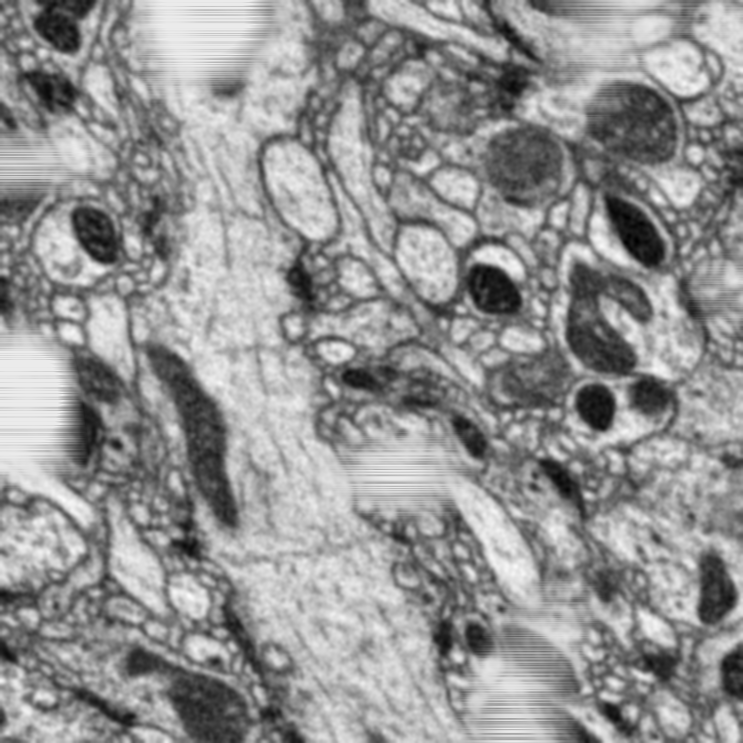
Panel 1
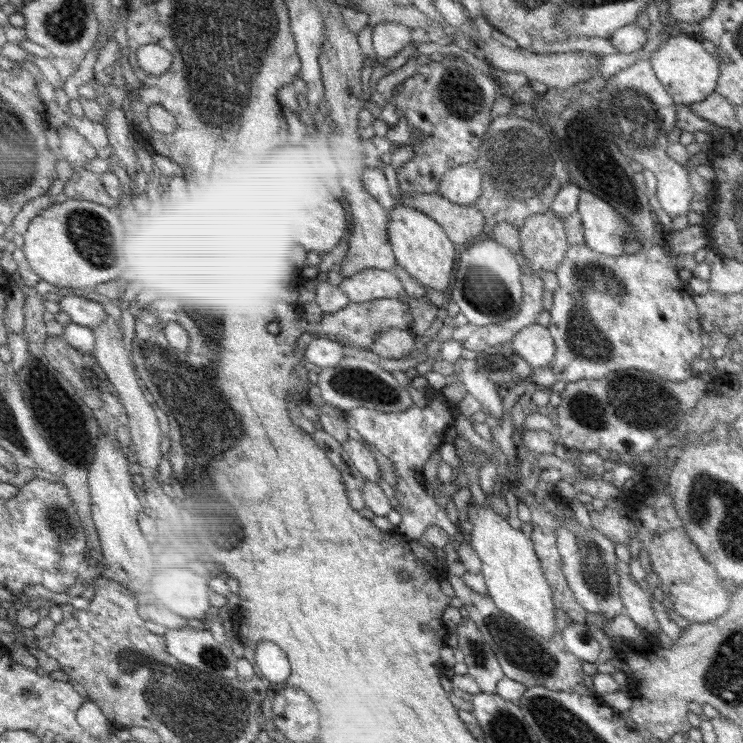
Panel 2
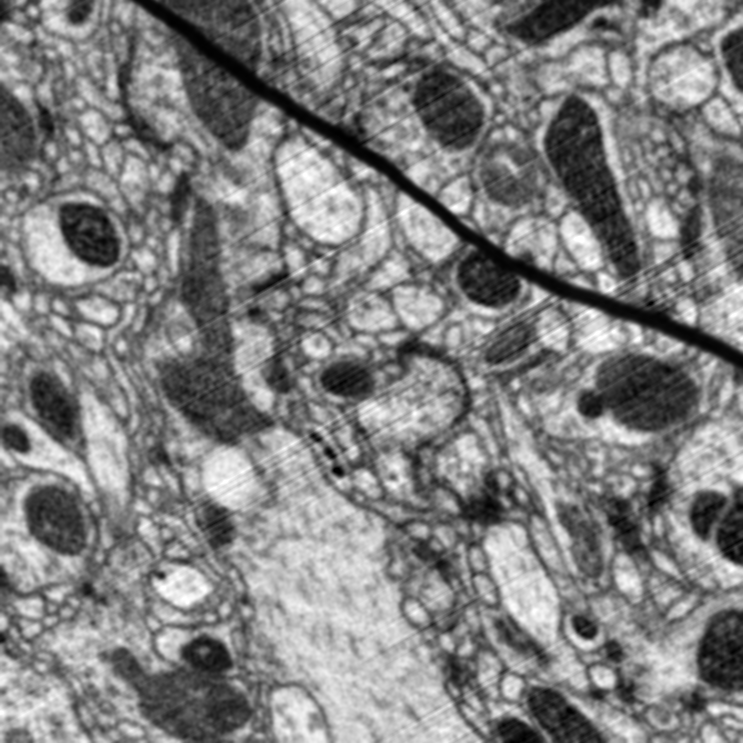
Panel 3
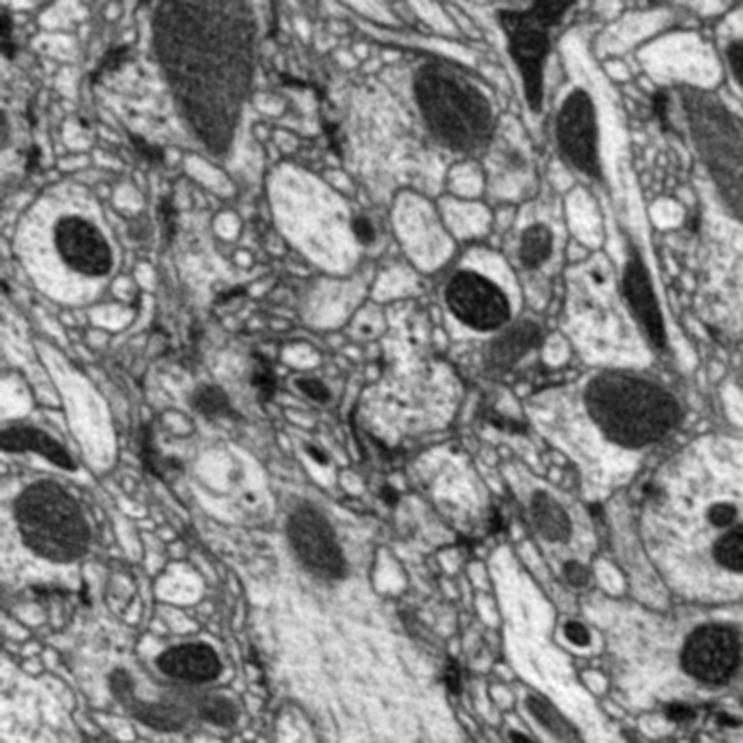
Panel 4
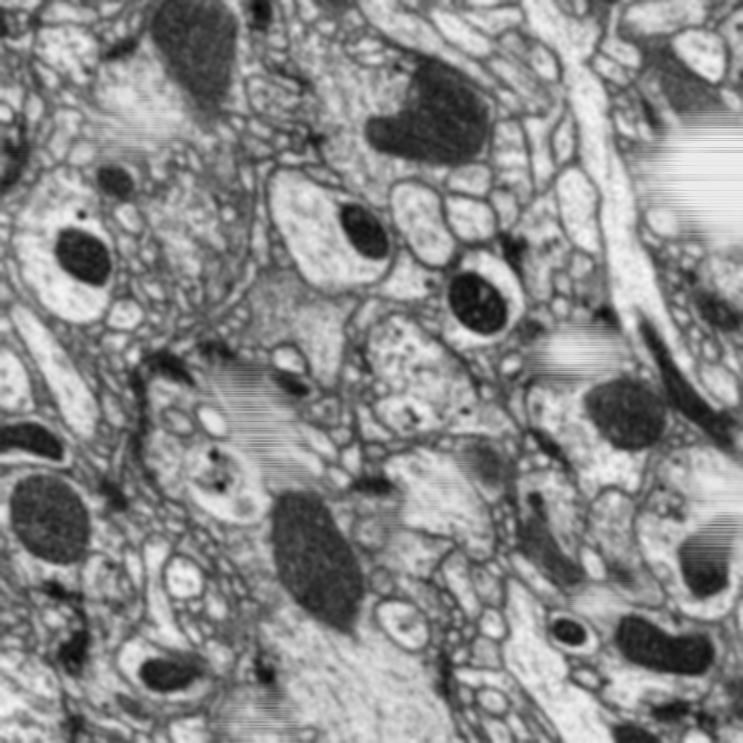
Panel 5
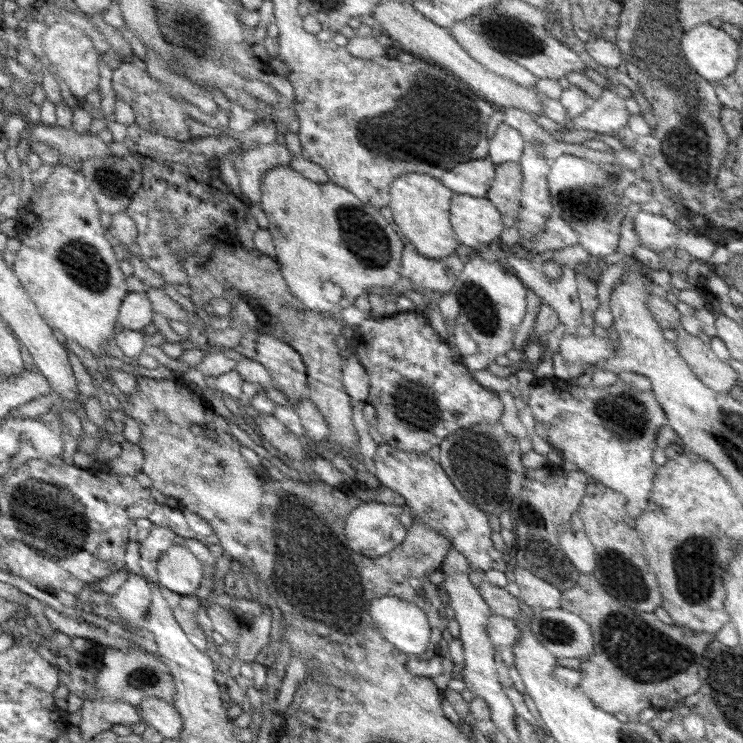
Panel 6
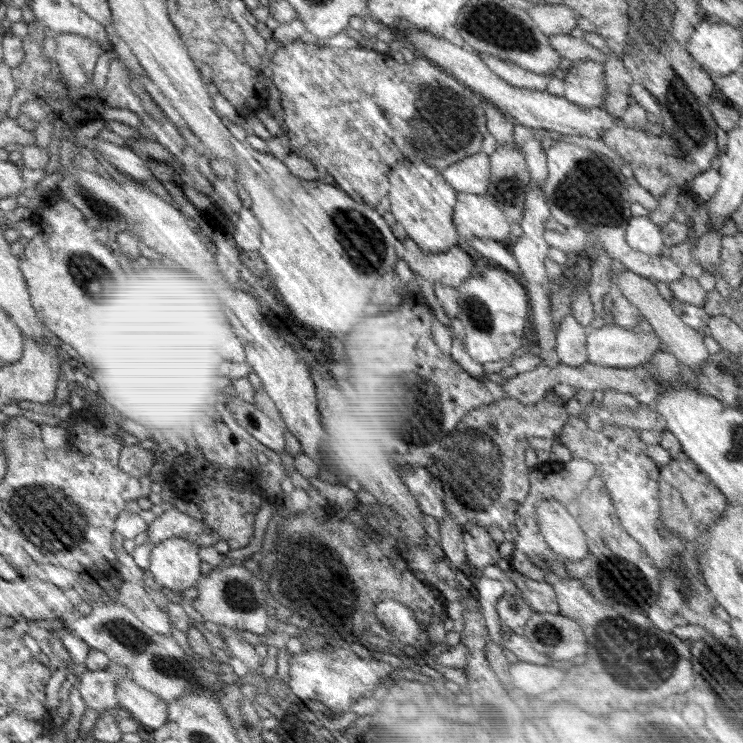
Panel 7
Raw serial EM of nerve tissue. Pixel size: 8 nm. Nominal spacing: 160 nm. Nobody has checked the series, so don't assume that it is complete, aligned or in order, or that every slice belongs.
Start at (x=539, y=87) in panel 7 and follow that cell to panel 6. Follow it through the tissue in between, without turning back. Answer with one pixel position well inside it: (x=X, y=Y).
(x=489, y=59)

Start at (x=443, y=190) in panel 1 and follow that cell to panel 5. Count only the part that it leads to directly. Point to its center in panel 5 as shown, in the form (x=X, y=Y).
(x=471, y=179)

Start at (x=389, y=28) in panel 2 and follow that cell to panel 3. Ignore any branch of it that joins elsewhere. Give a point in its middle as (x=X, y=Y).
(x=389, y=46)

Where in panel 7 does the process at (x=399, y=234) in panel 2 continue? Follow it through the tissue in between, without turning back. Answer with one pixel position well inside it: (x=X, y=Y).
(x=422, y=201)

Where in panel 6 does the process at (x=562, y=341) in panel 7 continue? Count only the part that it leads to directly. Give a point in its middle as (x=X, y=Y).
(x=561, y=296)

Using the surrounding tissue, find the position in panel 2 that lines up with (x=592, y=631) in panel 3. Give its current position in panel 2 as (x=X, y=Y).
(x=588, y=638)

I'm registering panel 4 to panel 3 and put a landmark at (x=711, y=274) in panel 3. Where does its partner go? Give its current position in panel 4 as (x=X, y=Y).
(x=722, y=255)

